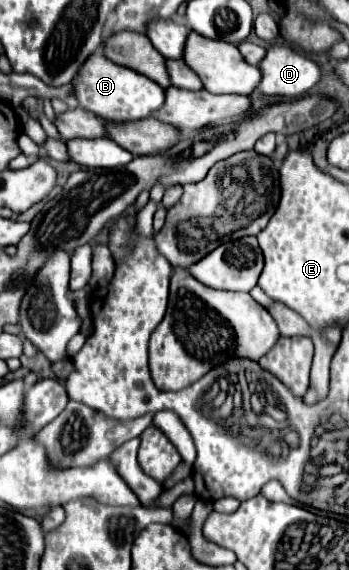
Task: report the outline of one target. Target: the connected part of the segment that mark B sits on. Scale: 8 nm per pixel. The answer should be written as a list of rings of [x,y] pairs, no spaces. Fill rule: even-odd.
[[[103,53],[89,55],[87,63],[83,63],[83,67],[79,69],[79,75],[75,75],[75,79],[71,81],[71,87],[75,87],[75,97],[79,101],[79,107],[107,121],[145,119],[153,111],[157,111],[165,101],[165,93],[155,81],[143,77],[133,69],[111,63]]]

